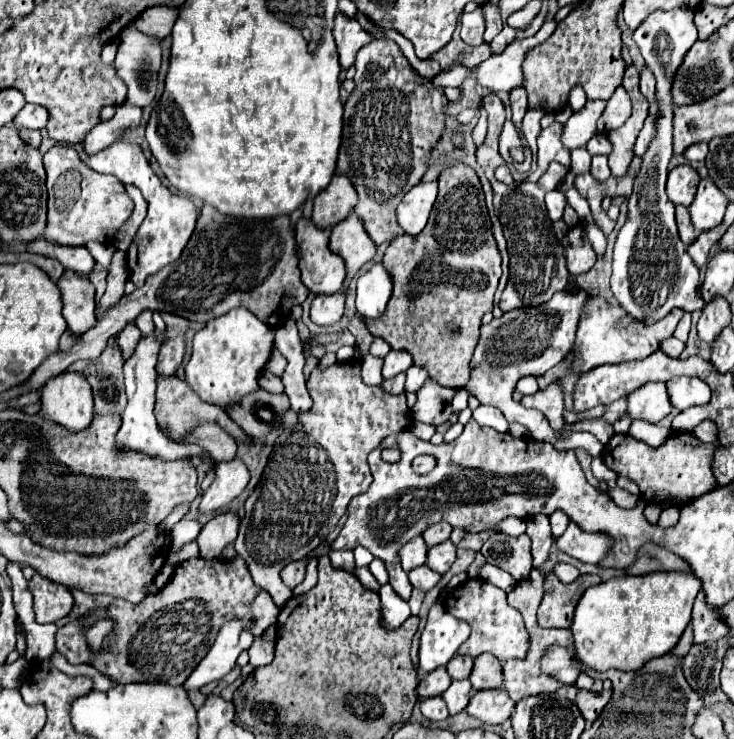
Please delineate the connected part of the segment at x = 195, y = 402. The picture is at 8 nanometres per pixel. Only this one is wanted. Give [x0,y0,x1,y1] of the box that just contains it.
[155,374,251,444]

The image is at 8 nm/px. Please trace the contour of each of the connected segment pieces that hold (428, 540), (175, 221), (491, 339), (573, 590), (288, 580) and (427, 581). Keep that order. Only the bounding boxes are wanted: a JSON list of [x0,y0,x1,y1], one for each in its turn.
[[423,522,451,548],[87,138,199,288],[467,290,603,456],[537,574,601,628],[281,560,305,588],[409,566,441,592]]

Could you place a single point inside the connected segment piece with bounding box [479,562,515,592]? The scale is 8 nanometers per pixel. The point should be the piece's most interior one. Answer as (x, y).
(488, 572)

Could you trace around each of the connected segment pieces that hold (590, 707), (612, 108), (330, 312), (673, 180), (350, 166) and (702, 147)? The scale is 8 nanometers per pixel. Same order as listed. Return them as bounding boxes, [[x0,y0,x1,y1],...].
[[575,688,612,722],[597,86,631,134],[311,292,345,326],[667,166,699,206],[337,40,447,246],[685,144,707,162]]

